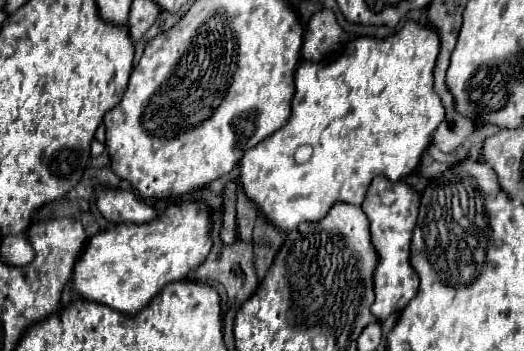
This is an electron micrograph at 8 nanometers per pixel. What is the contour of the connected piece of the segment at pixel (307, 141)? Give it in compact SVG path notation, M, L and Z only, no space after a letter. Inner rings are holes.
M408 21L398 33L386 39L356 37L348 43L344 55L330 65L302 61L296 69L296 93L292 97L288 123L260 145L248 149L240 159L238 181L246 197L278 231L292 231L302 221L320 221L326 217L336 201L360 205L372 179L380 173L386 173L390 181L410 175L422 153L428 149L434 129L444 117L442 101L432 87L432 69L438 51L438 33L432 27Z

